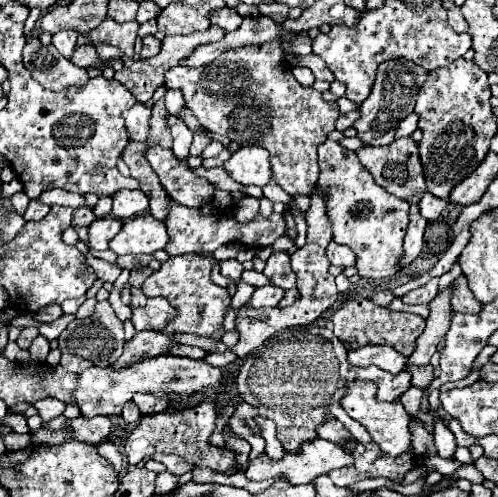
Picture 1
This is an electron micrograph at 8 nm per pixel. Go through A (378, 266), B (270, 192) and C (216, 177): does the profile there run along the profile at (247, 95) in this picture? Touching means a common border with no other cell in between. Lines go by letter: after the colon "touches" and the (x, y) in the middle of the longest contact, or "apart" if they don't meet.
A: touches (318, 163)
B: touches (282, 187)
C: apart

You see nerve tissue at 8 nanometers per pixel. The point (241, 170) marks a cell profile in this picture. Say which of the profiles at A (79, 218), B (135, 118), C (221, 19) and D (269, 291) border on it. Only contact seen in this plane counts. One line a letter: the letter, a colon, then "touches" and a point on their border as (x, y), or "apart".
A: apart
B: apart
C: apart
D: apart

